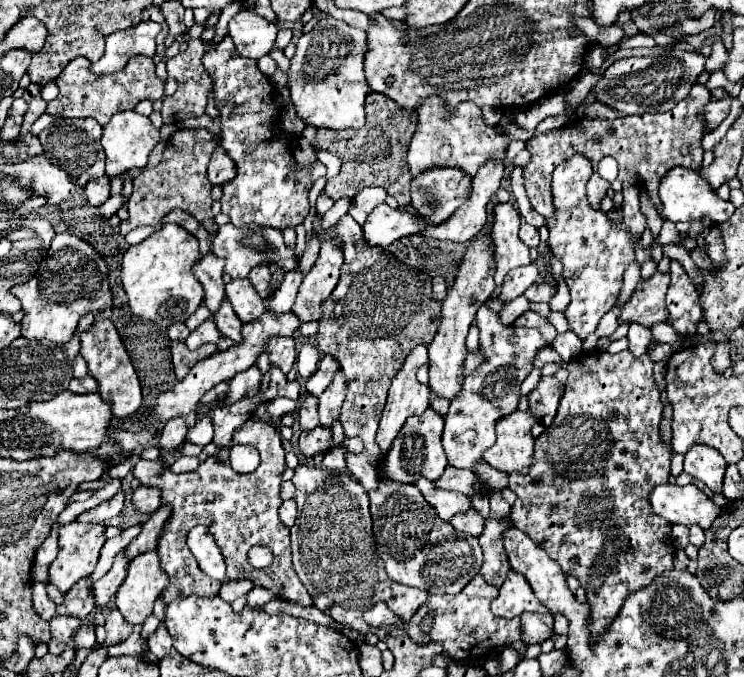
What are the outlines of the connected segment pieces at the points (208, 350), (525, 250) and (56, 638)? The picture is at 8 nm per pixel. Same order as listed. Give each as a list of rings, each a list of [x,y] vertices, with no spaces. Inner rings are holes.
[[[172,342],[170,344],[170,352],[172,352],[172,364],[174,364],[176,380],[182,380],[196,362],[200,362],[204,358],[210,358],[218,350],[212,344],[204,344],[202,348],[198,348],[198,350],[192,352],[192,350],[186,348],[184,342]]]
[[[498,204],[494,208],[494,224],[490,228],[496,246],[494,282],[498,286],[512,268],[530,264],[530,248],[522,244],[522,240],[518,238],[518,230],[520,230],[518,210],[512,204]]]
[[[54,616],[50,620],[50,630],[52,630],[52,640],[48,644],[50,654],[62,654],[62,650],[68,646],[72,640],[74,632],[80,628],[80,620],[74,616]]]

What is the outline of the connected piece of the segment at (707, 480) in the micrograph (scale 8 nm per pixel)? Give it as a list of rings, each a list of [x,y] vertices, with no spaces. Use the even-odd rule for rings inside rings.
[[[704,444],[690,448],[690,452],[686,452],[684,456],[684,472],[706,484],[716,494],[722,492],[726,466],[728,464],[722,458],[722,454],[706,448]]]

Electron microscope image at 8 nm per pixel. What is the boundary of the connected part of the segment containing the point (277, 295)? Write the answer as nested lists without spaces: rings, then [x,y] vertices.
[[[300,270],[286,272],[286,274],[284,274],[284,280],[282,280],[280,286],[278,286],[278,292],[274,292],[274,294],[270,296],[270,300],[268,300],[268,312],[272,312],[274,316],[280,316],[280,314],[290,312],[302,278],[304,278],[304,276],[302,276]]]

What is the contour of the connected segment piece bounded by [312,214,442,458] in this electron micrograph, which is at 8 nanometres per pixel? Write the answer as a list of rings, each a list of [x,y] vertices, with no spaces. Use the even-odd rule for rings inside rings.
[[[322,214],[314,216],[312,232],[318,236],[318,240],[340,240],[342,254],[344,254],[344,266],[342,276],[326,304],[322,304],[322,320],[320,330],[316,334],[318,348],[324,354],[334,356],[340,362],[342,372],[348,378],[348,394],[340,410],[340,422],[344,428],[344,434],[348,438],[360,436],[364,440],[366,454],[372,458],[378,458],[378,444],[376,444],[376,430],[378,420],[382,416],[382,408],[386,404],[388,388],[398,374],[398,368],[402,368],[402,360],[418,346],[418,344],[430,344],[438,332],[438,320],[442,312],[442,302],[432,300],[432,278],[426,272],[414,270],[402,262],[398,262],[392,254],[388,254],[382,248],[370,248],[362,240],[362,228],[360,224],[344,216],[340,222],[336,222],[330,228],[322,228]]]

